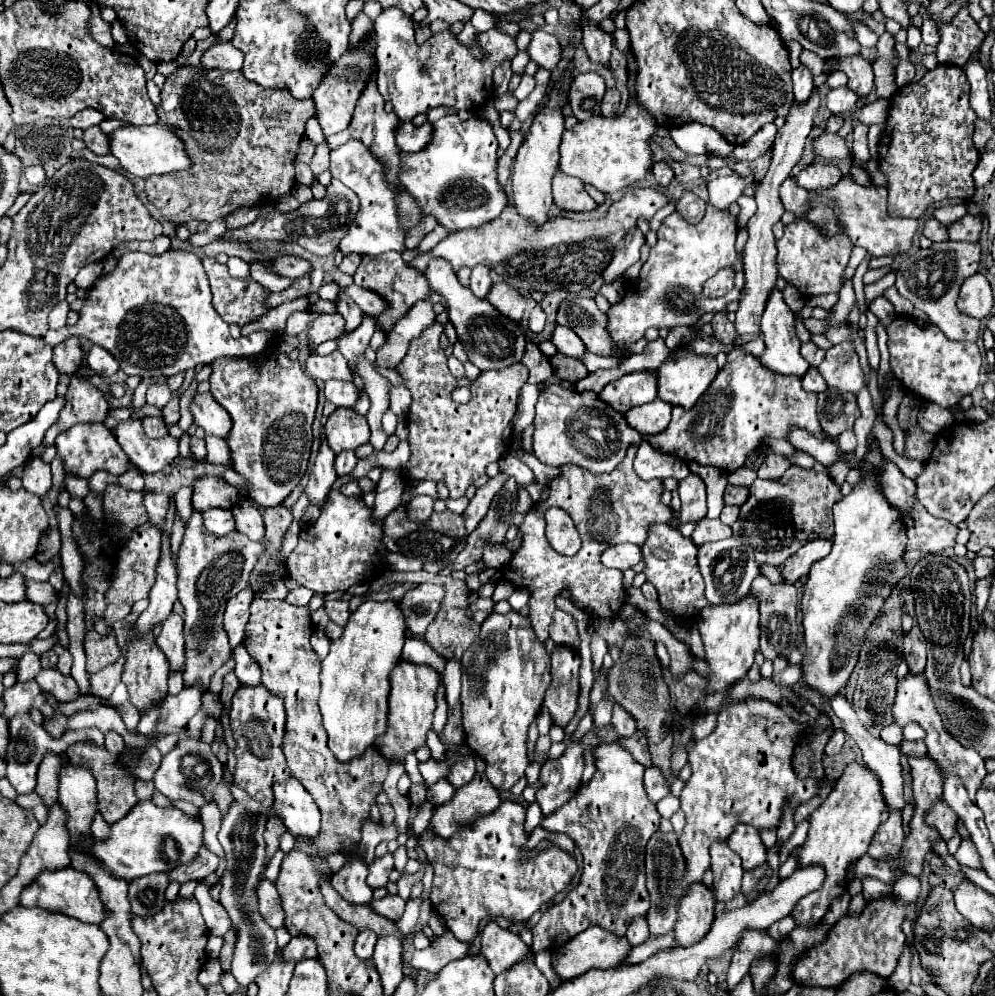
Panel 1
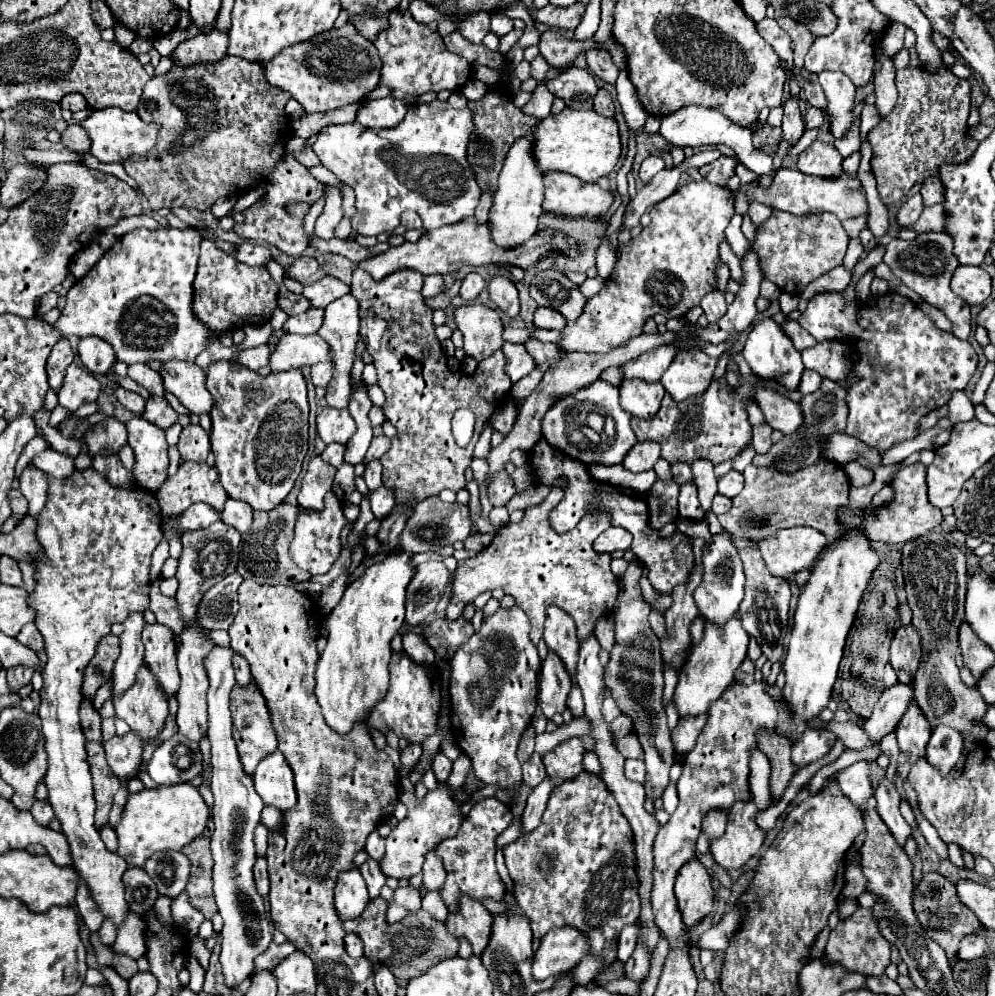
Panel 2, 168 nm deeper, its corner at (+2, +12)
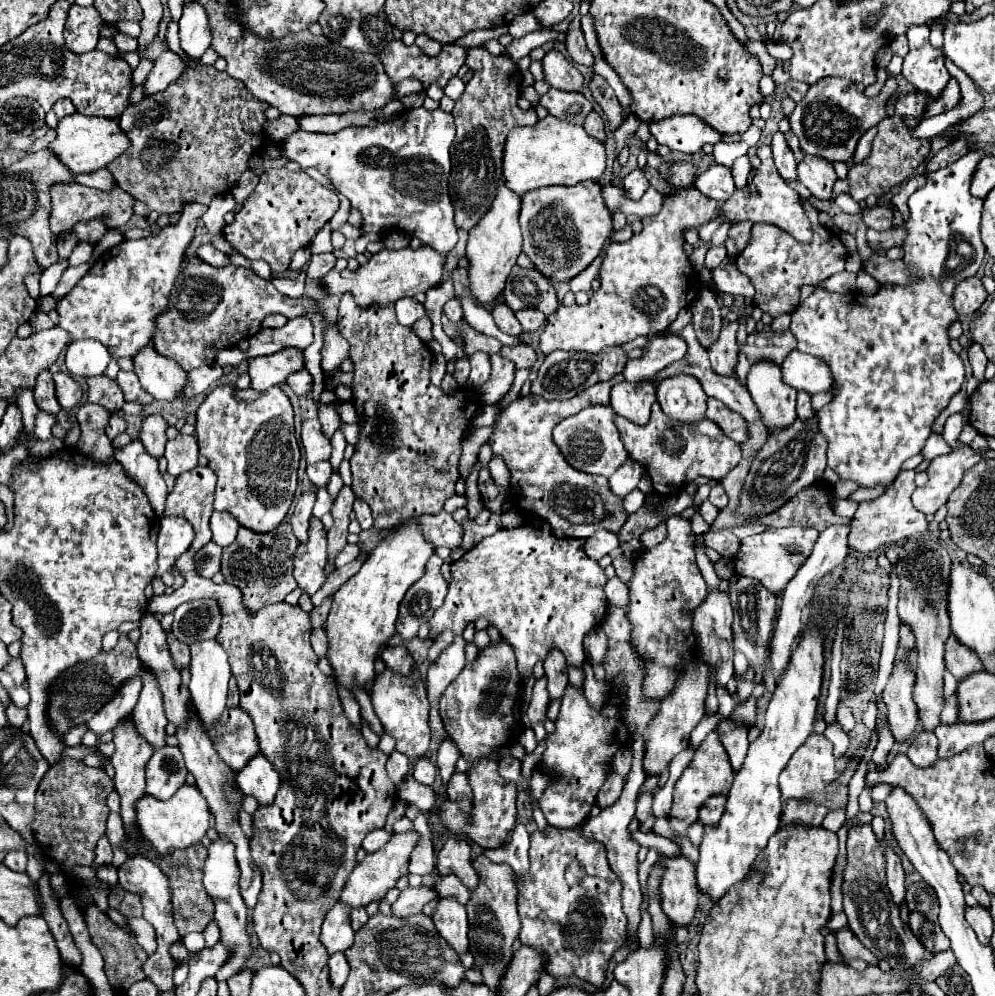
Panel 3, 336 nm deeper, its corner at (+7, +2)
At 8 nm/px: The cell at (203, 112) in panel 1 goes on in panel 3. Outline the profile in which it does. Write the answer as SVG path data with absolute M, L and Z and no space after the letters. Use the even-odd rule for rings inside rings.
M198 64L182 74L182 78L170 84L164 92L146 96L138 104L130 104L120 116L120 128L128 134L132 146L124 156L108 164L108 170L114 174L116 184L132 194L136 200L144 202L150 210L168 216L180 216L184 204L200 202L210 204L216 196L226 194L234 188L238 178L250 170L250 160L268 144L264 130L266 110L270 106L262 100L256 100L242 80L232 80L226 72L218 72L214 66Z

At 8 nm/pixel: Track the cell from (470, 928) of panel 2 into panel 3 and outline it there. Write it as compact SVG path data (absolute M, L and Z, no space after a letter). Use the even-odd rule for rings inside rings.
M442 898L432 916L440 936L462 956L468 952L468 914L456 898Z

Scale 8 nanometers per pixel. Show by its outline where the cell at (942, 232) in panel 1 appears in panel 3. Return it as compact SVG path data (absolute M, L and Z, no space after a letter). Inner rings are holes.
M874 206L874 208L864 208L864 224L874 230L890 230L892 220L894 220L894 208L886 206Z

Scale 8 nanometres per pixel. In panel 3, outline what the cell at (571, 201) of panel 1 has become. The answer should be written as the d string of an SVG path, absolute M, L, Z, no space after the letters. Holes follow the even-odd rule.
M586 180L576 186L546 186L526 192L522 196L520 226L526 256L550 282L562 282L580 274L600 254L612 232L612 218L600 194L600 184Z

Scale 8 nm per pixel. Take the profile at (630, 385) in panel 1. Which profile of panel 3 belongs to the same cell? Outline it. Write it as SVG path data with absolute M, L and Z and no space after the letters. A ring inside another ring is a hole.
M656 336L646 346L646 354L642 354L638 360L626 362L622 374L628 382L648 382L668 364L682 360L684 352L688 352L688 344L684 344L682 336Z

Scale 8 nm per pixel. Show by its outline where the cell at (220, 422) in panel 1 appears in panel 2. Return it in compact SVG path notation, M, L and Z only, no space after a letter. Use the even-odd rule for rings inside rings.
M169 360L163 362L159 374L163 378L165 392L177 396L179 402L189 408L191 414L209 414L209 410L213 408L213 400L205 390L205 368L199 368L195 362Z

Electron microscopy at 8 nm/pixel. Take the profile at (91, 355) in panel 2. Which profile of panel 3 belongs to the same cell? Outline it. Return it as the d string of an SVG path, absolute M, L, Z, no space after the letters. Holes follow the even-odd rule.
M76 340L68 344L66 368L72 376L92 378L104 374L110 354L98 340Z

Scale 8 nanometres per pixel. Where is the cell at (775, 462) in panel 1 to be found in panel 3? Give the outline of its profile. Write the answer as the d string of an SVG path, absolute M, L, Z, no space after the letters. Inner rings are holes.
M708 398L706 416L710 420L714 420L716 424L720 424L724 434L730 436L734 442L742 444L744 440L748 440L748 422L740 414L732 412L730 408L724 408L724 404L720 404L720 400Z

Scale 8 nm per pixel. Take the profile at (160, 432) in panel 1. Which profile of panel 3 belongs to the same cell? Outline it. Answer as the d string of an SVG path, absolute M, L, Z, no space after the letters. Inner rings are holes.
M102 374L88 380L88 400L104 406L108 412L118 412L122 410L124 394L120 392L116 380L110 380L108 376Z

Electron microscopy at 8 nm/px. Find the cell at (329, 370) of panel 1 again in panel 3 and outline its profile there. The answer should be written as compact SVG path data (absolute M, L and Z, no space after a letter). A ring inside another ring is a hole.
M284 348L284 352L276 352L276 354L270 354L270 356L258 356L258 358L252 358L250 360L250 380L252 380L252 388L254 390L268 390L270 386L276 386L276 384L282 384L286 382L286 378L292 374L292 372L298 372L304 368L304 352L300 352L298 348Z

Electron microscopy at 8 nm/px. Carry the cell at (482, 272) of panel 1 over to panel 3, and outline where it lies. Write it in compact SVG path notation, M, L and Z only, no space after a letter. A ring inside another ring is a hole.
M454 296L444 304L444 314L450 318L450 322L460 322L462 320L462 310L460 310L460 298Z

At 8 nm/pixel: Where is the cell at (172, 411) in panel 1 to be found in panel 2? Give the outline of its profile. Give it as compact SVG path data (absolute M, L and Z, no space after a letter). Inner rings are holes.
M151 396L145 404L145 412L143 418L149 420L151 424L159 426L161 430L167 430L169 426L173 426L177 422L177 412L169 406L169 402L165 398L155 398Z

